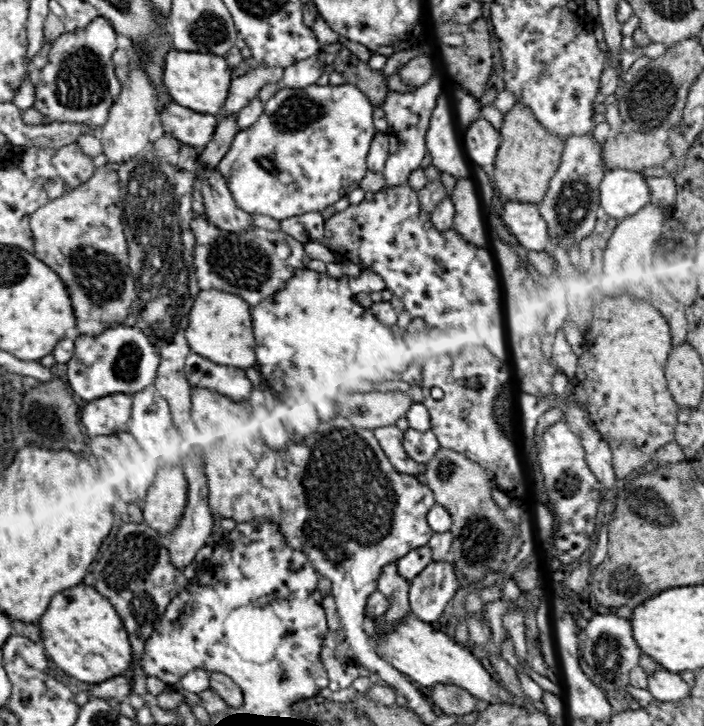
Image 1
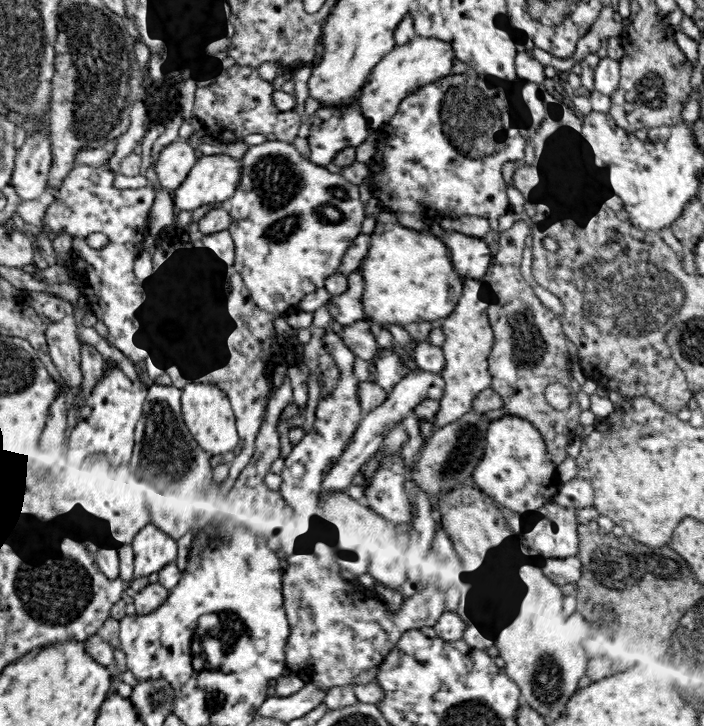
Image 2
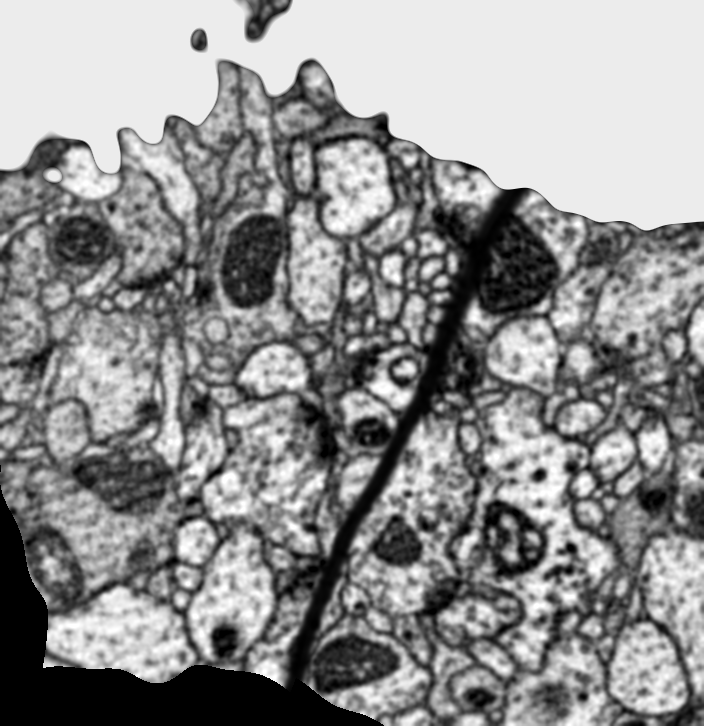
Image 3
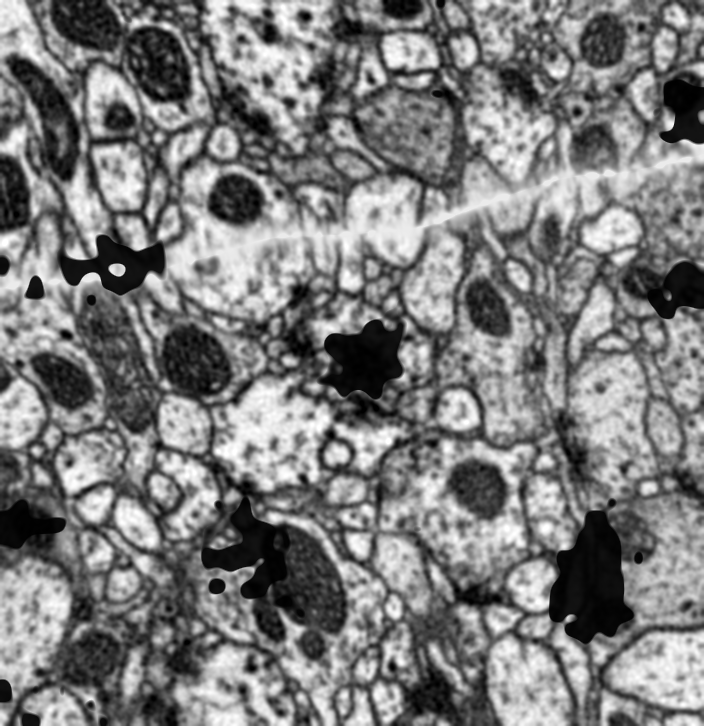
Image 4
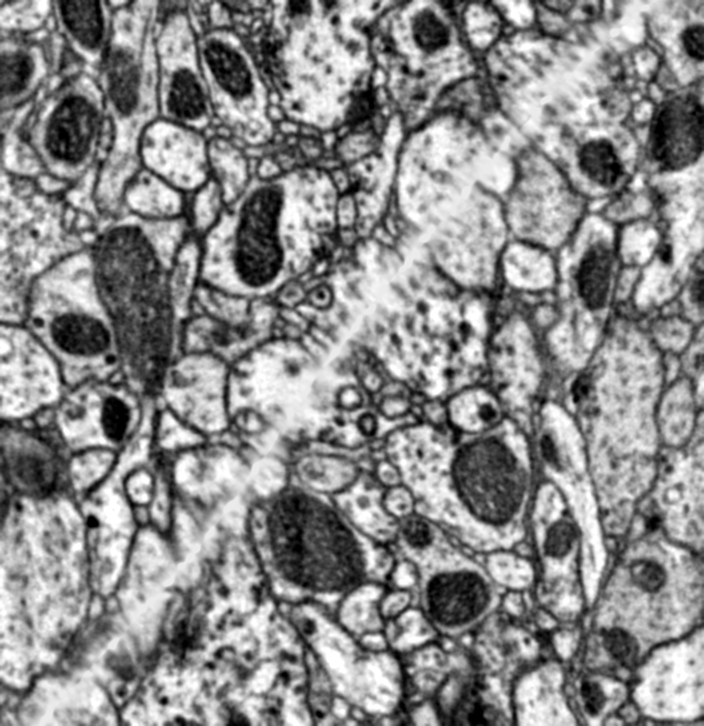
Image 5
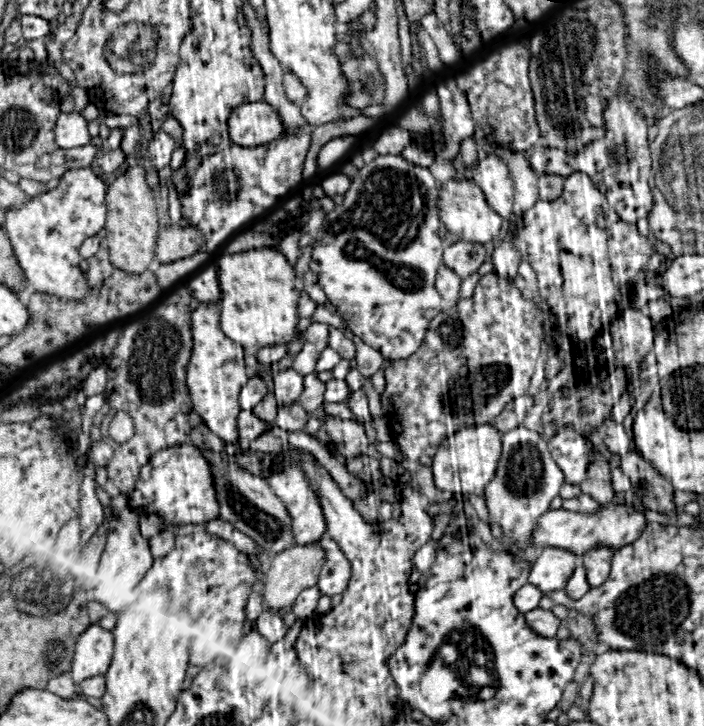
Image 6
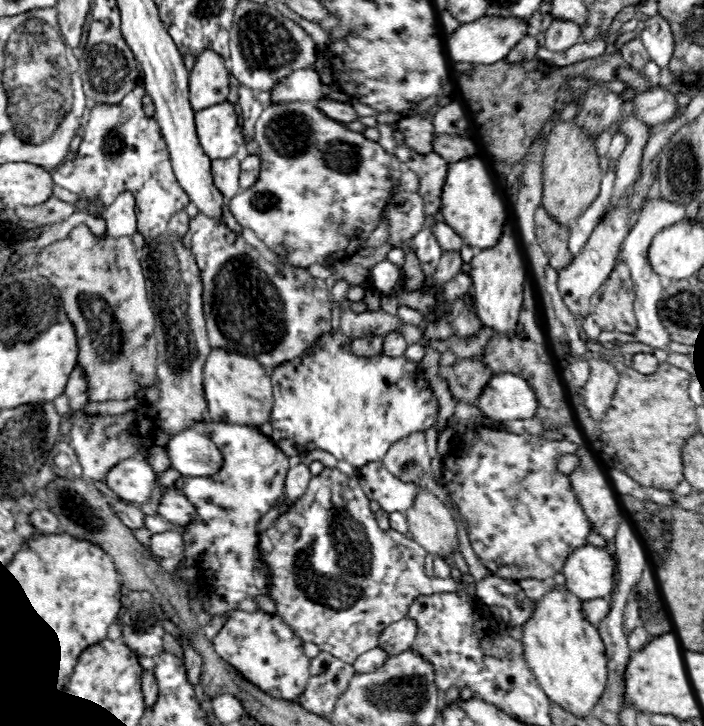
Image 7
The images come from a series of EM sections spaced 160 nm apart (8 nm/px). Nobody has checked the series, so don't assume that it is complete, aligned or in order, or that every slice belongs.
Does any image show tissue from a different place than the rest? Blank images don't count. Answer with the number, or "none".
none

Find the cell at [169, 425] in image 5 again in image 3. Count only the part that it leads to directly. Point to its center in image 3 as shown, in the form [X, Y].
[526, 465]

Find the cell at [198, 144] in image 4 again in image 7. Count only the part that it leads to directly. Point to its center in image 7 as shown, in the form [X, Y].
[302, 87]

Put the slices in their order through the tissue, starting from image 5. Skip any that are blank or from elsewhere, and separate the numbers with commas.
5, 1, 4, 7, 3, 6, 2

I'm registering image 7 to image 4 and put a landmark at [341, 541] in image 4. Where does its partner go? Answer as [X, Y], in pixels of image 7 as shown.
[383, 511]

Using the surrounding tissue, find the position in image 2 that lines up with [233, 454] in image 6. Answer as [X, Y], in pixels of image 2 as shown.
[448, 421]

